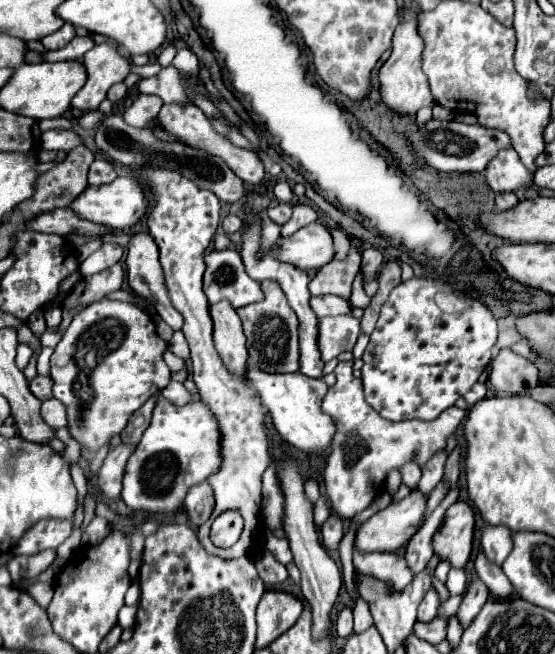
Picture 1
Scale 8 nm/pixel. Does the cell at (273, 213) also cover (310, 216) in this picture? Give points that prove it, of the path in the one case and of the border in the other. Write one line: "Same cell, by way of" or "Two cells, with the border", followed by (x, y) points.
Two cells, with the border (282, 226), (284, 226), (284, 224), (286, 224), (286, 222), (288, 222), (288, 220), (290, 220), (290, 218), (292, 217), (294, 204)

